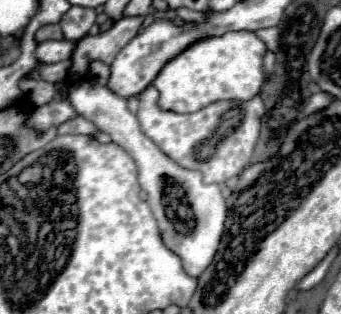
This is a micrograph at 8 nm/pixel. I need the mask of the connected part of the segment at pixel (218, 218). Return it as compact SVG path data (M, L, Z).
M79 80L69 90L69 102L79 112L79 116L91 120L99 130L107 132L111 140L135 160L139 186L143 192L147 192L147 204L157 218L165 246L181 258L183 270L189 276L199 278L217 252L227 218L227 206L221 194L221 186L203 182L203 176L197 170L183 168L167 154L163 154L143 134L137 116L131 114L127 108L127 100L113 94L107 86Z

